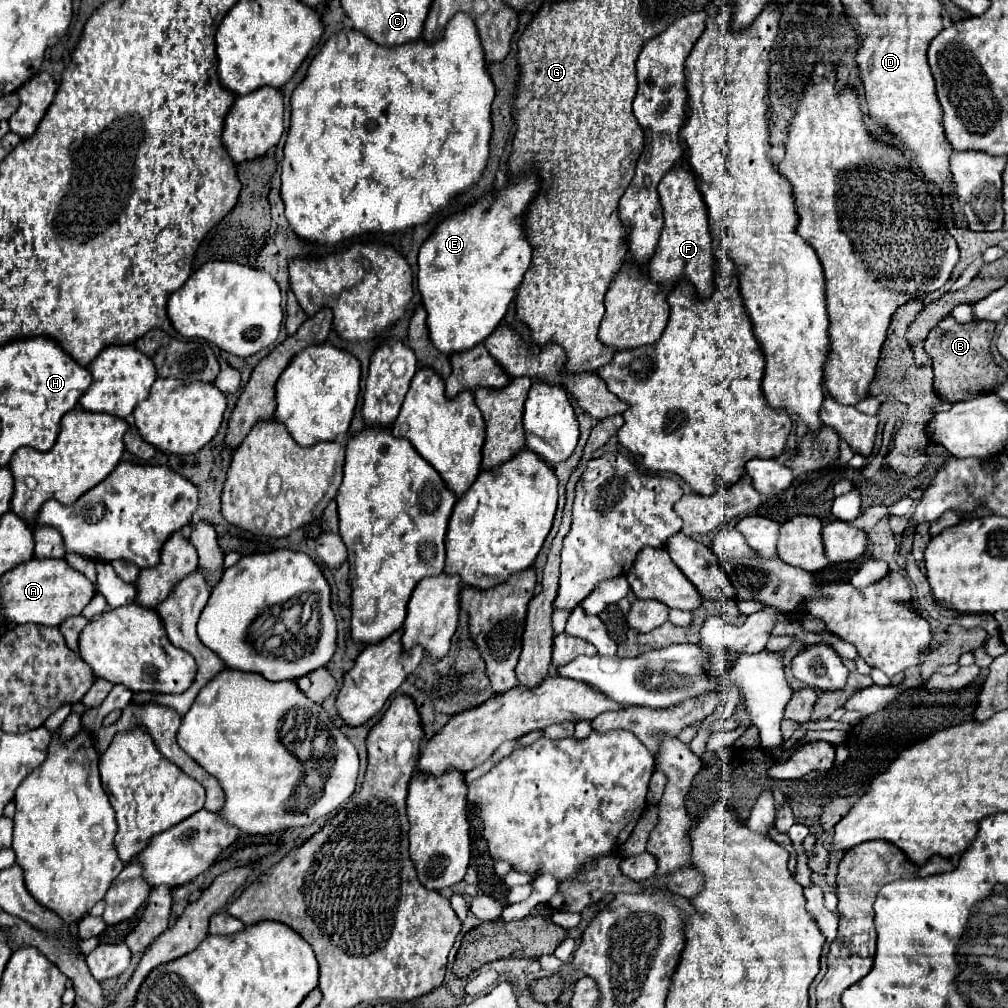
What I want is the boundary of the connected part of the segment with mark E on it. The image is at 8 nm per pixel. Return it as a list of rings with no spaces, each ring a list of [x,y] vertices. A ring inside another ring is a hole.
[[[522,176],[520,180],[508,182],[502,190],[498,190],[496,196],[488,196],[466,212],[454,214],[440,222],[434,234],[422,244],[418,254],[418,290],[428,312],[428,334],[438,352],[456,354],[482,344],[506,316],[522,276],[530,268],[532,248],[524,236],[522,216],[528,202],[538,192],[536,182],[536,176]]]

